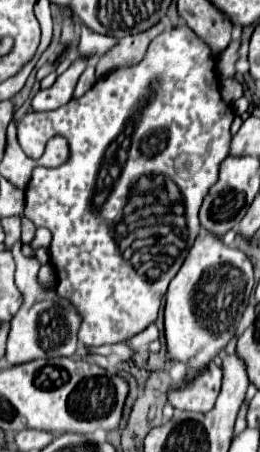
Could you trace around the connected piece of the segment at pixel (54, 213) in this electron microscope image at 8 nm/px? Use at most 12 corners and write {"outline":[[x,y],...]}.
{"outline":[[187,25],[17,123],[83,345],[155,323],[229,155]]}

